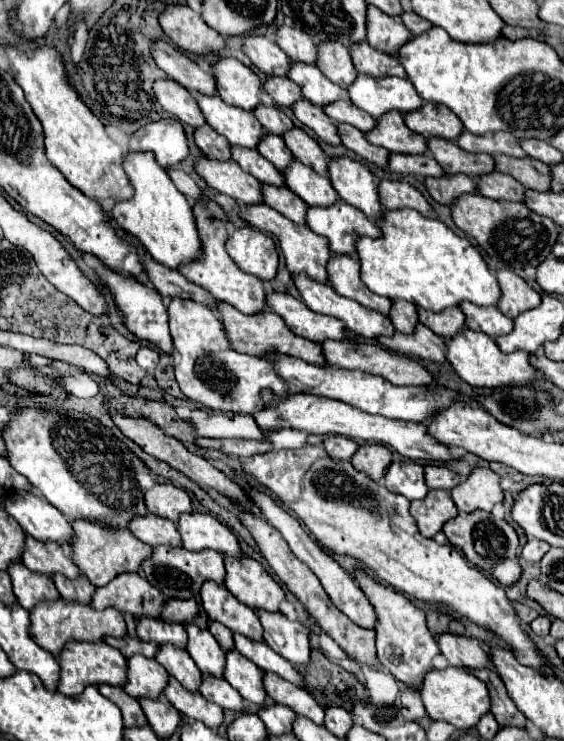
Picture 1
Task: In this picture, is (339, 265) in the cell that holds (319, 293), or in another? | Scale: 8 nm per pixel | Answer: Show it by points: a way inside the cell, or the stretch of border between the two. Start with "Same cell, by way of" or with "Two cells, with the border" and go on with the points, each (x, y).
Two cells, with the border (329, 284), (344, 298), (355, 300), (358, 304), (374, 310), (374, 312), (389, 316)

